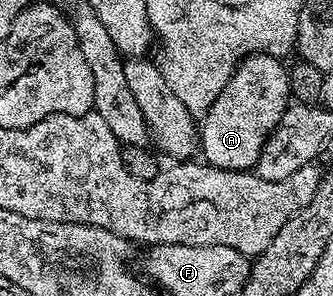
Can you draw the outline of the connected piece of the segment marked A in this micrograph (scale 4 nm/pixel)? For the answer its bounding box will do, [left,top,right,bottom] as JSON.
[199,53,292,170]

